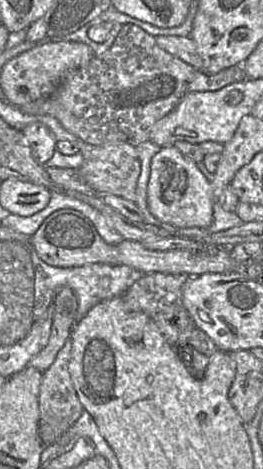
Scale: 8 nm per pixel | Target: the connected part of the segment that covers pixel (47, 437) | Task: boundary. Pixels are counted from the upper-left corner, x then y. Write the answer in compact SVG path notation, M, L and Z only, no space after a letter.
M68 339L52 365L42 373L39 391L39 435L45 446L55 443L78 420L84 410L68 370L71 348L72 344Z

